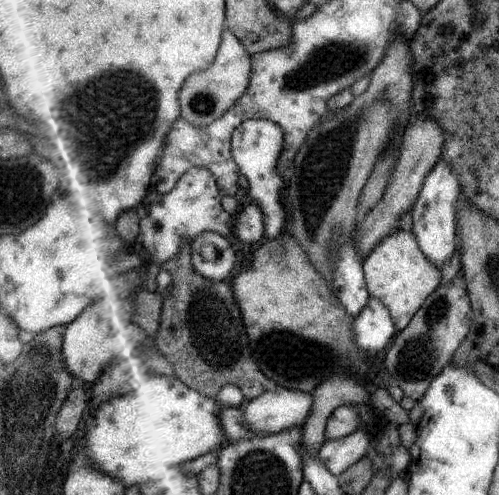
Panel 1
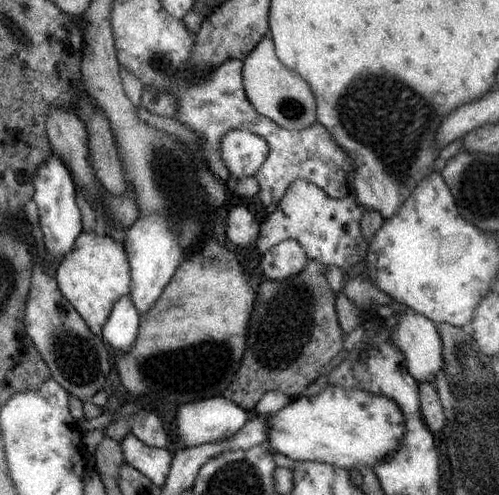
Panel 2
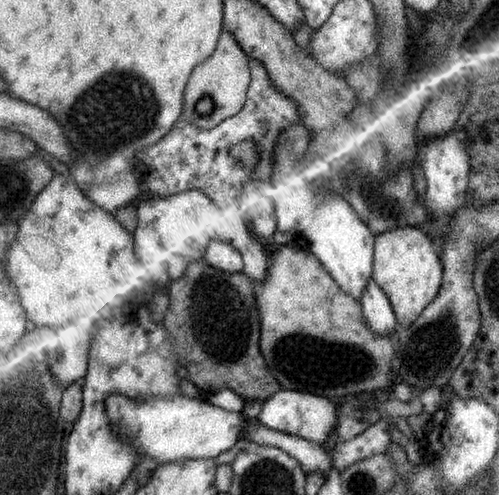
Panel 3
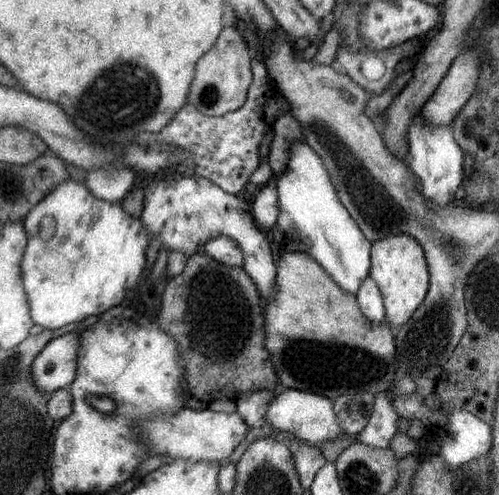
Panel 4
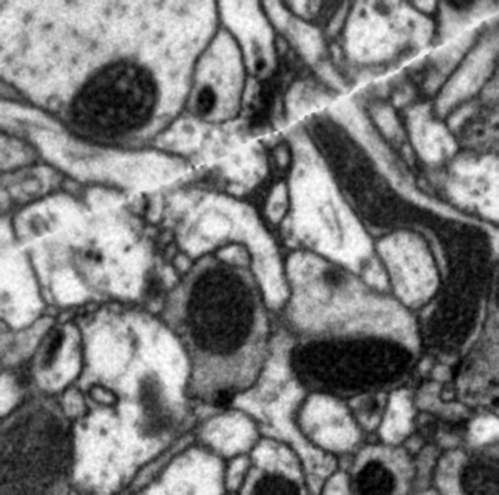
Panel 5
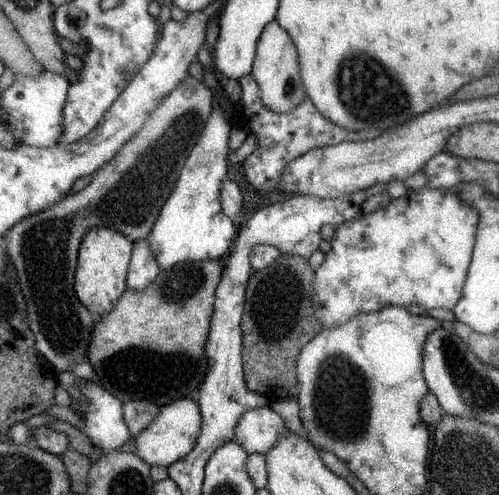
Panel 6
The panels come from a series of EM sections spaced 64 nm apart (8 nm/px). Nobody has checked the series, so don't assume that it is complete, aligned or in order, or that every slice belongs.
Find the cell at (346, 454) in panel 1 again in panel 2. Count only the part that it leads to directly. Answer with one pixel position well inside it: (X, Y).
(156, 464)

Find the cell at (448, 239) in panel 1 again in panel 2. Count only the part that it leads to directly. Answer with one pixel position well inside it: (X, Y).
(59, 219)

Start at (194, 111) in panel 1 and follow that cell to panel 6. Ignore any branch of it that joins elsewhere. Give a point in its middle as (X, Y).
(275, 67)

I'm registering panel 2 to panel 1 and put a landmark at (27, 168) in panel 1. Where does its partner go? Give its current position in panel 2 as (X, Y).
(472, 162)

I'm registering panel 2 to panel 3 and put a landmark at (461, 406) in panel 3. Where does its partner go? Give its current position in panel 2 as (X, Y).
(44, 407)

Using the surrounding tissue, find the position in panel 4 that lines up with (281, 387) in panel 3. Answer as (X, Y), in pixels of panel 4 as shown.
(281, 386)

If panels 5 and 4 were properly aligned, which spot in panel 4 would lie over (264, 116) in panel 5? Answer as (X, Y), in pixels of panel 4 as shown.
(267, 107)

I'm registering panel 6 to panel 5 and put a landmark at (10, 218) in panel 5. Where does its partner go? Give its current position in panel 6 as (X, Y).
(482, 207)

